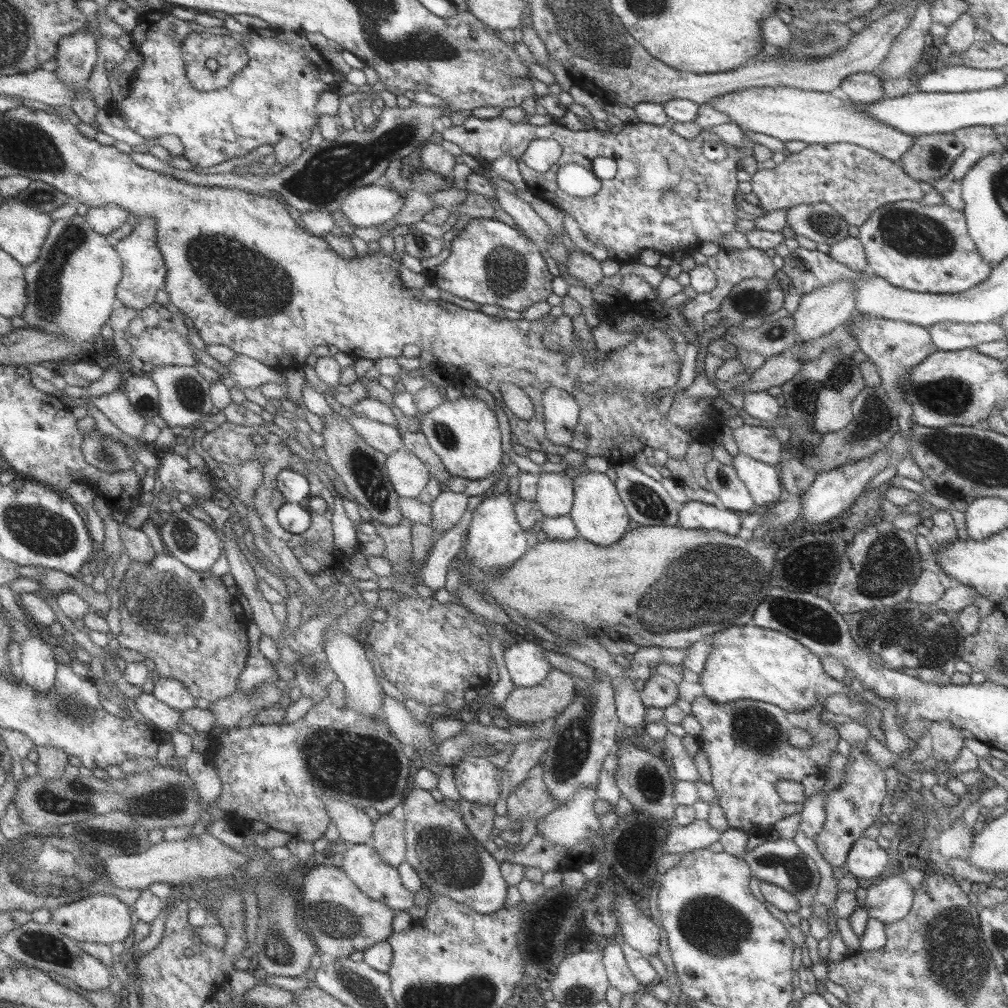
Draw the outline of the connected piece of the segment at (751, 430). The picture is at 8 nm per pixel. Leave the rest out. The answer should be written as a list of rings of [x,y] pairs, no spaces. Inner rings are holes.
[[[744,423],[733,430],[739,452],[758,462],[775,465],[780,461],[780,441],[774,428],[752,426]]]

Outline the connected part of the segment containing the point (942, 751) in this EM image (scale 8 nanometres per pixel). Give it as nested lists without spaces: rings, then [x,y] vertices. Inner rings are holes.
[[[932,721],[929,734],[932,737],[932,748],[937,761],[952,764],[964,748],[962,729],[950,721]]]

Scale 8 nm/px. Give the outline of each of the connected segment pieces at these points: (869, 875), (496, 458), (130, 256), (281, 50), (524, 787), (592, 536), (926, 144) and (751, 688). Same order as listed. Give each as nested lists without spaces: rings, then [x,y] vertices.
[[[863,835],[850,848],[846,864],[846,870],[858,879],[864,878],[874,883],[885,878],[884,871],[890,866],[890,857],[876,841]]]
[[[466,393],[458,400],[446,400],[436,410],[421,416],[419,421],[430,446],[442,457],[453,475],[480,480],[489,477],[500,466],[502,442],[496,416],[482,400],[476,400],[476,396]]]
[[[156,219],[135,221],[135,223],[133,234],[116,244],[121,256],[125,259],[125,276],[118,287],[118,296],[126,306],[143,311],[156,304],[156,294],[166,288],[169,267],[158,242]]]
[[[162,10],[144,12],[131,36],[145,61],[132,75],[129,97],[114,107],[117,109],[116,115],[123,116],[128,126],[144,136],[144,139],[154,139],[155,142],[161,136],[179,137],[185,146],[184,157],[201,168],[218,166],[236,157],[244,158],[260,146],[271,145],[275,148],[284,138],[307,145],[322,120],[322,116],[318,114],[320,98],[328,92],[337,92],[340,88],[340,80],[334,74],[332,64],[326,59],[324,51],[313,46],[306,33],[274,28],[249,28],[244,34],[232,32],[232,36],[249,51],[249,65],[238,74],[238,78],[234,78],[232,86],[214,92],[201,92],[194,88],[186,70],[185,42],[193,32],[208,29],[193,20],[184,21]]]
[[[540,764],[536,765],[520,786],[512,788],[508,797],[508,814],[512,814],[512,818],[524,816],[524,819],[540,821],[558,807],[545,788],[543,770]]]
[[[590,471],[573,479],[574,498],[569,517],[574,521],[577,538],[598,546],[608,546],[618,542],[630,530],[630,522],[625,504],[618,494],[615,483],[606,473]]]
[[[953,133],[930,134],[914,137],[914,142],[906,154],[900,158],[900,166],[910,178],[917,180],[923,187],[928,186],[937,178],[942,178],[952,164],[962,155],[963,146]]]
[[[749,624],[732,626],[712,635],[710,640],[713,649],[700,674],[700,684],[702,696],[718,704],[750,700],[798,713],[821,706],[832,694],[850,694],[850,688],[842,680],[836,680],[824,671],[817,654],[782,632]]]

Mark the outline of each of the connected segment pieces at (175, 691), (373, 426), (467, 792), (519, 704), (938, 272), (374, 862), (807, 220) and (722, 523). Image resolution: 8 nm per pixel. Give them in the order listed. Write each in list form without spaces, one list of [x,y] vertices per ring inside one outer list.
[[[161,677],[156,682],[153,696],[172,706],[175,710],[186,711],[196,708],[196,697],[181,680]]]
[[[355,415],[349,418],[349,421],[362,438],[388,455],[405,448],[403,432],[400,432],[397,426],[384,424],[364,415]]]
[[[466,756],[453,767],[459,791],[464,799],[493,807],[500,797],[497,769],[491,758]]]
[[[553,668],[548,676],[536,686],[528,688],[514,686],[512,692],[508,694],[500,713],[516,724],[531,723],[537,725],[542,721],[554,720],[574,701],[576,689],[575,678]]]
[[[912,201],[885,204],[874,210],[859,228],[857,237],[865,250],[868,271],[904,290],[928,294],[961,293],[984,282],[992,270],[968,235],[963,211],[952,210],[945,204],[924,206]]]
[[[372,843],[369,845],[351,844],[344,855],[345,858],[342,868],[370,898],[377,899],[378,902],[385,902],[388,906],[393,907],[394,910],[416,913],[416,893],[405,885],[399,868],[390,866],[382,858],[380,852],[372,846]]]
[[[826,203],[801,204],[786,212],[786,224],[796,235],[831,247],[849,236],[849,228],[840,214]]]
[[[687,500],[679,510],[677,525],[686,530],[715,530],[736,536],[741,528],[741,514]]]

